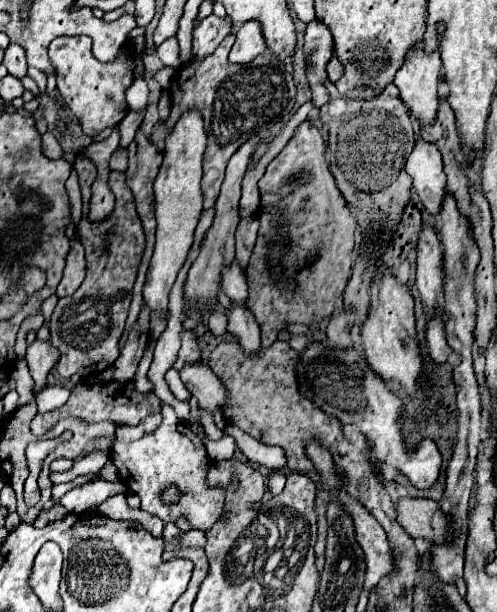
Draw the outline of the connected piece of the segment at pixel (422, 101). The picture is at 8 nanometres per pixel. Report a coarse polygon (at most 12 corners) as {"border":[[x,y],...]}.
{"border":[[423,43],[395,75],[399,99],[425,127],[437,117],[441,59]]}

